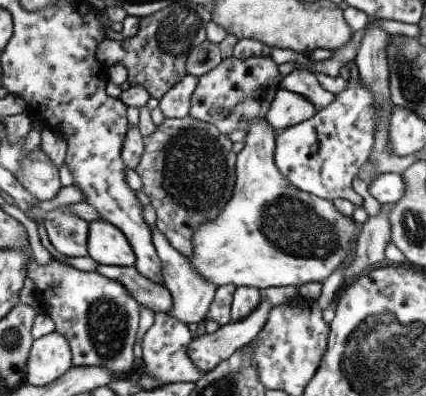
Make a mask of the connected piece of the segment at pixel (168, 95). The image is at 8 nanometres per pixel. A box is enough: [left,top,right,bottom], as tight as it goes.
[158,75,198,119]

